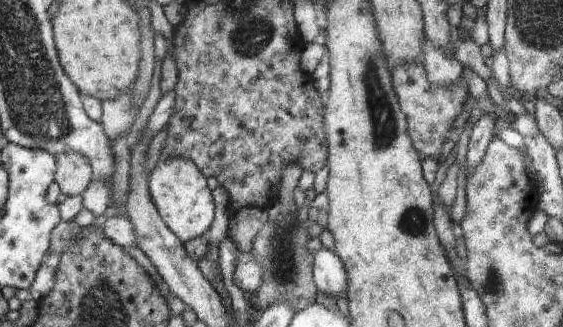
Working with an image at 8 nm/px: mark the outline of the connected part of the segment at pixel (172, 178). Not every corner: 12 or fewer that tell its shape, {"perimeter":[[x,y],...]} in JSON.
{"perimeter":[[185,157],[161,159],[148,189],[185,244],[203,236],[215,203]]}

